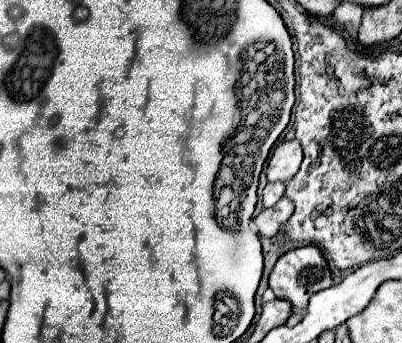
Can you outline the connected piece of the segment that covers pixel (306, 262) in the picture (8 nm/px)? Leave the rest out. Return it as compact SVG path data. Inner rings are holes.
M301 247L301 249L291 249L287 251L285 255L281 255L271 271L271 277L269 277L269 287L273 289L275 297L281 297L281 299L287 299L293 303L293 313L291 317L287 319L287 325L293 327L297 325L303 315L307 313L307 303L309 303L309 297L321 289L327 289L333 285L333 279L331 279L331 271L329 271L329 265L327 261L323 259L321 251L317 247Z

